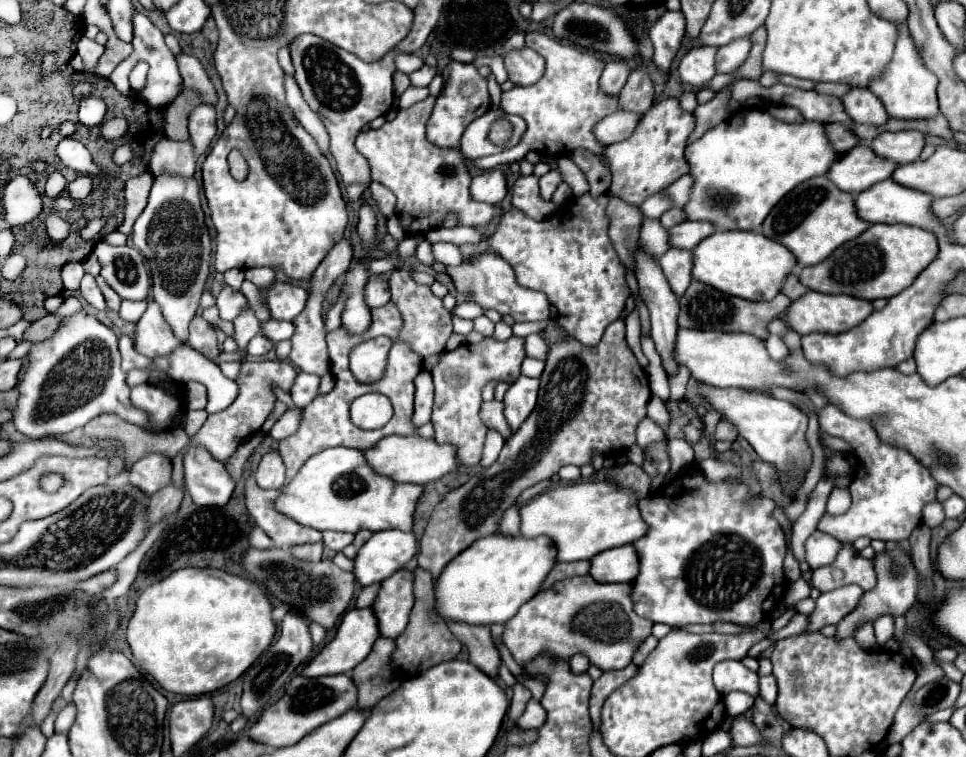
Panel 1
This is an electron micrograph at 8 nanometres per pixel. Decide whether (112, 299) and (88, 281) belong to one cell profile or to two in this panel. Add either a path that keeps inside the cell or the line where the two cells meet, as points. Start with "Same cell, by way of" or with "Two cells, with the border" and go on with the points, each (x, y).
Two cells, with the border (95, 278), (99, 289), (102, 291), (103, 296), (105, 297), (107, 309)

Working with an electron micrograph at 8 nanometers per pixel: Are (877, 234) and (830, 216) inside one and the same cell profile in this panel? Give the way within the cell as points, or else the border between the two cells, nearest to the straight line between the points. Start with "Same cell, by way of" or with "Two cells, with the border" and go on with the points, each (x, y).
Two cells, with the border (798, 269), (822, 263), (838, 247), (852, 239), (857, 239), (864, 231), (871, 227), (871, 224)

